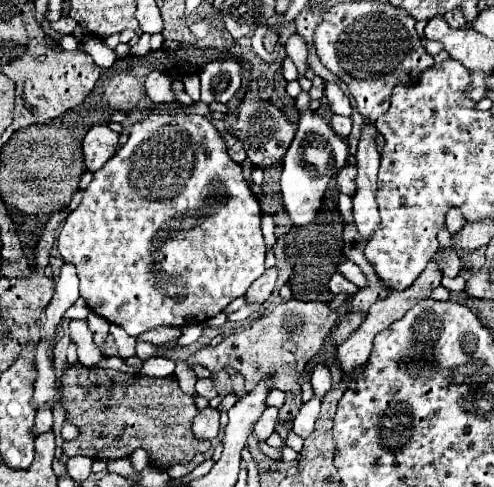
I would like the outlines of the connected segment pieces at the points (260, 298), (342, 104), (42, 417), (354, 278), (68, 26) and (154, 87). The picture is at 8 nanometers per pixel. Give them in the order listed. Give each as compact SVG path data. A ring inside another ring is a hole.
M272 267L272 269L266 269L262 277L258 277L252 287L248 289L246 293L246 303L266 303L274 291L274 283L276 283L276 277L278 277L278 269Z
M326 83L324 95L326 95L326 99L328 99L328 105L330 105L330 111L332 111L332 113L350 117L350 113L352 113L350 101L348 101L348 97L344 95L344 91L342 91L336 83Z
M46 407L44 411L40 409L38 413L36 413L36 419L34 419L34 427L32 427L32 433L34 435L38 435L38 433L46 433L46 431L50 431L52 429L52 413L50 413L50 409Z
M348 259L340 261L336 271L338 271L340 275L344 275L344 277L346 277L350 283L354 283L356 287L366 285L366 277L364 277L364 273L360 271L360 267L358 267L358 265L354 265L354 263L352 263L352 261L348 261Z
M60 18L56 23L52 23L50 27L62 35L70 35L74 31L76 26L76 21L72 18Z
M152 71L146 79L146 93L154 105L176 101L172 91L172 77L162 71Z

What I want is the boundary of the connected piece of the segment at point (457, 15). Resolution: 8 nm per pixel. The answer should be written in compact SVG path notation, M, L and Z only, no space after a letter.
M458 9L448 11L448 13L444 13L442 17L444 17L444 21L446 21L450 27L472 27L472 21L468 21Z

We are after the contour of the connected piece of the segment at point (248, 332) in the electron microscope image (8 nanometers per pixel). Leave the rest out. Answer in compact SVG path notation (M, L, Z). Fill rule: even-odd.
M298 299L284 301L284 303L278 303L268 315L256 319L250 327L226 337L220 345L202 347L192 357L188 357L186 365L192 369L196 365L202 365L211 373L217 373L225 367L232 367L234 371L244 375L246 393L251 392L260 379L268 374L274 374L270 382L270 389L277 388L286 393L286 401L279 409L279 421L288 423L292 429L292 417L295 417L303 403L300 401L298 383L296 383L296 387L292 387L292 383L288 383L288 381L296 381L302 375L300 371L304 371L306 364L312 359L312 355L316 355L320 351L326 335L336 327L336 321L338 321L338 315L334 311L330 311L326 303L316 303L316 301L306 303L306 301L298 301Z

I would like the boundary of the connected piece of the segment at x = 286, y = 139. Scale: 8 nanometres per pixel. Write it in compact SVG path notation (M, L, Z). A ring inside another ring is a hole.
M248 91L248 93L244 93L244 97L242 97L238 109L236 109L236 123L230 129L230 133L244 143L248 159L252 161L254 167L268 169L268 167L274 167L282 161L284 153L288 151L288 147L294 139L296 127L298 125L288 121L278 107L274 107L266 99L260 99L256 91Z

